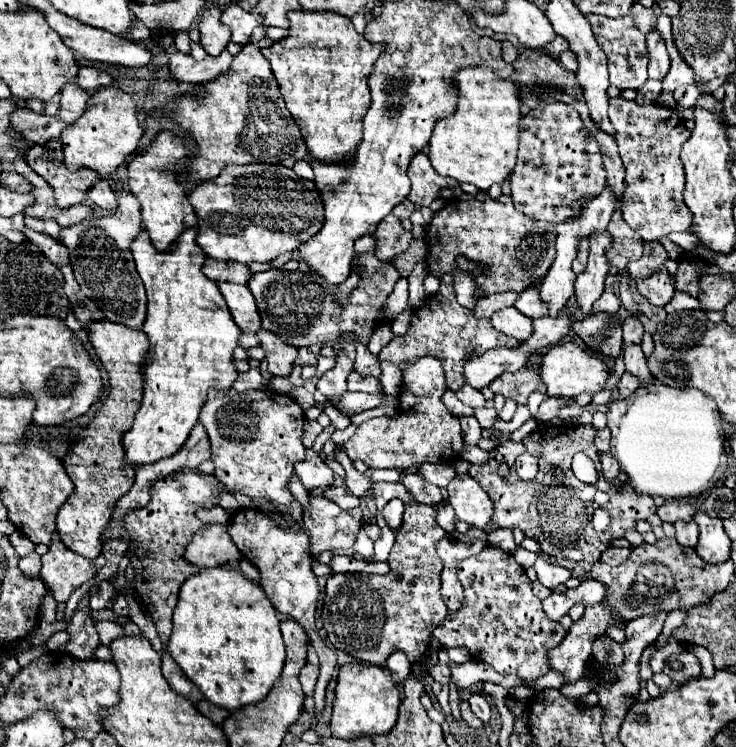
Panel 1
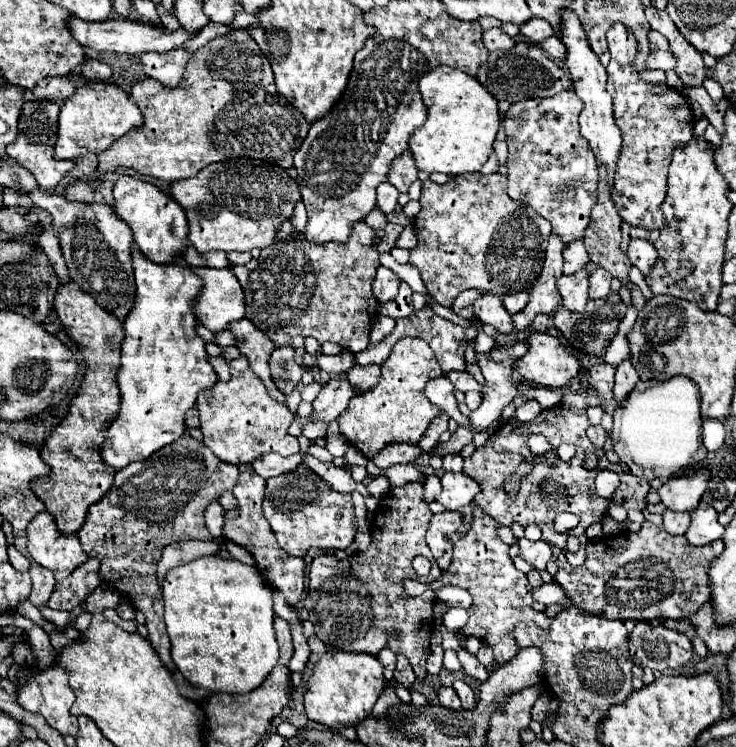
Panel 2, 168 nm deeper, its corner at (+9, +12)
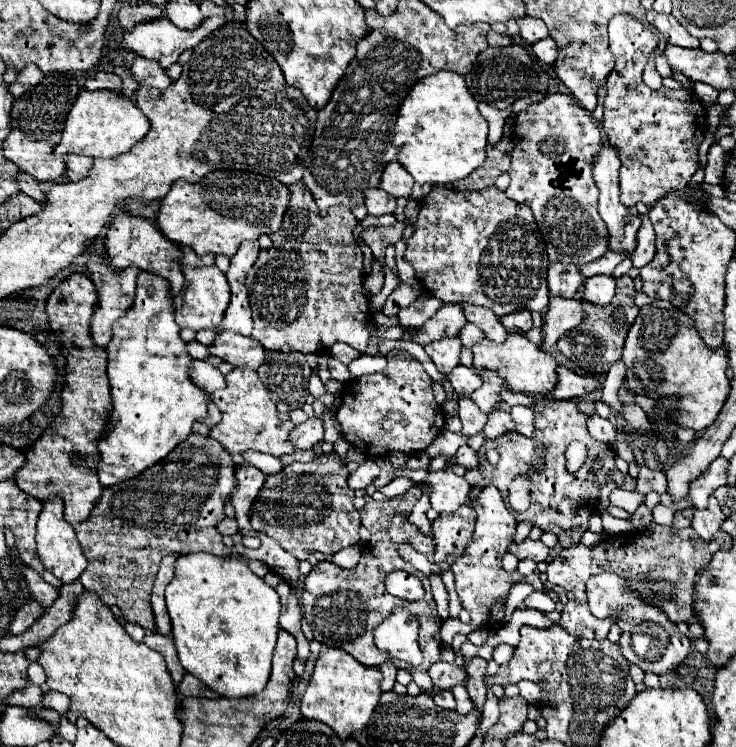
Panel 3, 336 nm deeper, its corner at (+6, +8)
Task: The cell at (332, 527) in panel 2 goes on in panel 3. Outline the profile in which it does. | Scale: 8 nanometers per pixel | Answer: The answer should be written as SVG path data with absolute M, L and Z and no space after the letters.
M333 452L333 454L321 454L315 456L311 462L293 462L289 466L283 466L281 472L267 476L263 488L257 494L257 500L253 502L251 508L251 528L257 532L267 534L269 538L277 540L283 550L293 554L297 560L307 560L313 552L323 552L323 554L335 554L341 548L349 548L359 544L359 512L349 510L345 506L353 506L355 492L347 486L349 478L349 468L343 464L343 460Z

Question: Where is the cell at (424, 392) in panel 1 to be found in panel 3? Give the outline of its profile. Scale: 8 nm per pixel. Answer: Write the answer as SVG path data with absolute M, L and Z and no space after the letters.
M389 352L389 366L381 372L367 374L343 384L337 420L343 436L367 456L385 456L399 450L405 454L423 452L443 430L445 412L435 402L431 384L423 366L407 352Z

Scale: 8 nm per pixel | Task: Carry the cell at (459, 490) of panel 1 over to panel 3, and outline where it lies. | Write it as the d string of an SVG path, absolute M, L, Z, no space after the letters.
M451 470L429 472L419 484L427 486L431 508L437 512L455 512L469 500L469 482Z

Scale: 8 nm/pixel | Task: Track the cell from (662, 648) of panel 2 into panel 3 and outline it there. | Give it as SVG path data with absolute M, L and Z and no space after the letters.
M603 572L593 576L587 582L587 600L589 608L595 618L609 618L615 616L615 624L621 630L619 646L621 654L631 662L643 668L645 672L653 674L665 674L677 668L689 654L691 642L685 634L679 632L677 624L669 620L665 612L657 604L641 600L633 588L629 588L629 582L613 572Z

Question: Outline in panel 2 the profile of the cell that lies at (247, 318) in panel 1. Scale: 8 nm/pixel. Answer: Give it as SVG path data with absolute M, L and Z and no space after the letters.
M194 268L204 280L204 288L194 304L194 314L212 332L228 330L228 326L244 318L244 294L238 278L230 268Z

